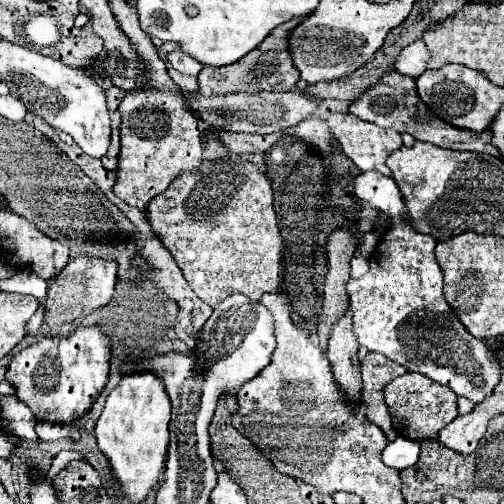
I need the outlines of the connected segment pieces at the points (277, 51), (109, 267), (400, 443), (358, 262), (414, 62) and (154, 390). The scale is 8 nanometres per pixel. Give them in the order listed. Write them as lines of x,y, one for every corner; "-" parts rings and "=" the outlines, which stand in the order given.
297,17
285,25
279,25
253,53
247,53
241,61
233,65
203,67
203,71
199,73
199,93
211,95
211,93
231,93
237,89
245,89
245,91
291,91
295,89
299,81
299,71
291,59
289,33
293,33
293,29
303,21
305,17
=
75,255
65,269
51,281
45,301
45,323
51,335
65,335
75,329
85,315
107,305
117,281
117,263
113,259
97,259
89,255
=
397,437
395,441
387,443
381,459
385,465
389,465
395,471
409,469
419,459
419,443
413,439
407,439
407,437
=
355,255
351,261
351,269
353,269
353,277
361,277
369,269
369,261
363,255
=
417,39
405,47
394,62
394,69
399,73
417,79
427,69
431,55
423,41
=
147,371
123,377
119,385
109,393
105,407
95,423
99,449
109,459
123,493
133,503
145,501
163,473
169,445
169,421
171,401
167,397
165,385
155,373

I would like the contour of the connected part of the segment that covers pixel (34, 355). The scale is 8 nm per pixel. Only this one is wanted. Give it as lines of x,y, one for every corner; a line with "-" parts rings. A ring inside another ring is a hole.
77,327
67,337
45,335
43,341
37,341
15,353
7,367
5,377
15,385
15,395
33,411
35,419
67,425
85,415
99,397
99,393
103,391
109,377
109,361
111,361
111,343
107,335
99,327

